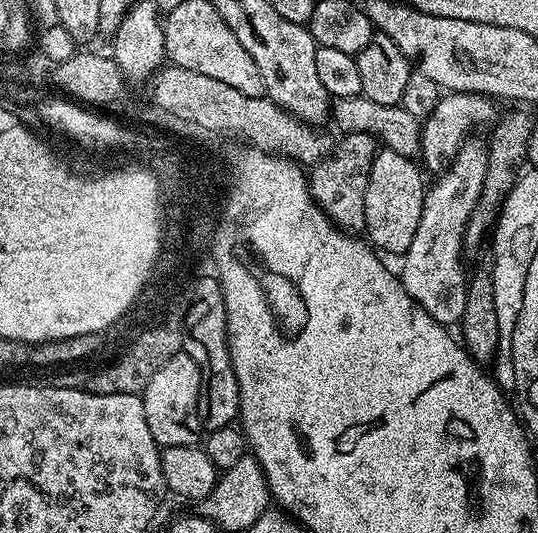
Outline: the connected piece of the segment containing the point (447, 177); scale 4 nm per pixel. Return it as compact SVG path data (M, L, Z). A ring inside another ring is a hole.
M475 139L468 140L460 147L459 153L452 159L451 164L430 182L429 188L423 195L421 207L421 223L417 223L417 235L413 235L413 243L409 243L407 252L402 254L403 273L401 280L405 291L416 305L420 305L425 312L433 315L437 323L448 327L458 326L465 315L465 295L467 294L468 274L463 273L463 252L465 246L463 236L465 227L469 223L469 215L473 215L473 207L477 207L481 187L485 181L487 170L487 154L484 146L479 146Z

